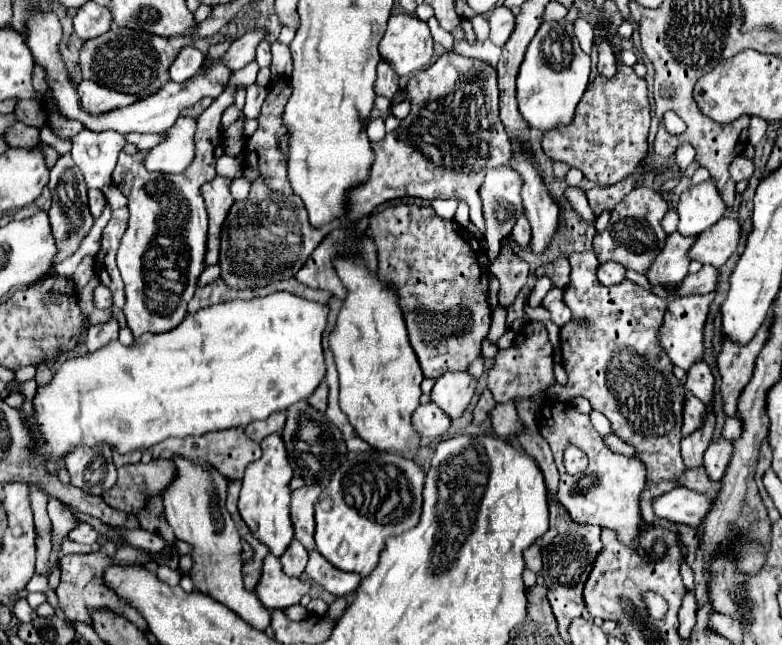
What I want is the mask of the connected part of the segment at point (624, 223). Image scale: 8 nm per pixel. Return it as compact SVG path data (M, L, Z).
M637 186L631 194L627 194L611 212L609 226L593 238L593 248L597 252L599 262L619 262L627 270L635 270L639 274L647 274L647 268L651 266L651 260L659 256L663 250L663 244L667 240L665 230L661 228L663 216L669 212L667 202L661 198L659 192L647 188L647 186Z

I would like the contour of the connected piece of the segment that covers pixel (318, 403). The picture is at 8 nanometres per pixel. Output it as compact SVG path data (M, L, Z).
M321 382L321 386L307 398L307 402L313 406L313 408L319 408L321 412L327 408L327 384Z

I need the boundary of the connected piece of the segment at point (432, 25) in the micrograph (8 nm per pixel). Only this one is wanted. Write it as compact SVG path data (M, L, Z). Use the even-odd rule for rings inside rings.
M433 16L428 21L427 24L430 29L430 34L435 43L440 43L445 47L448 52L454 52L453 49L453 35L449 32L444 32L443 28L439 25L437 19Z

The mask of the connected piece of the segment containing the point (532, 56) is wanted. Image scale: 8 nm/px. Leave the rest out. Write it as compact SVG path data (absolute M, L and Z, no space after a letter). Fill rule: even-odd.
M545 20L531 40L517 76L517 102L523 120L541 132L565 128L575 118L575 108L589 84L591 58L579 48L573 26L565 20Z

